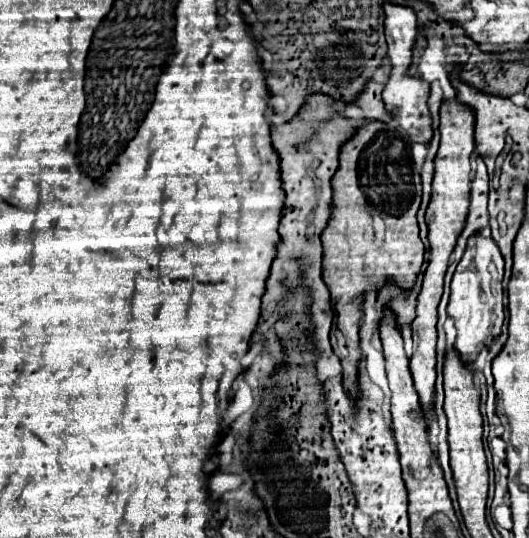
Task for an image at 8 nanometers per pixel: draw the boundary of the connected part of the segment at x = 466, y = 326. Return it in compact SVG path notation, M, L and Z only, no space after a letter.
M474 233L468 239L466 251L452 277L452 293L448 303L448 315L454 317L454 327L458 331L456 351L468 363L474 363L480 349L490 345L490 341L500 333L504 321L502 305L502 277L504 277L504 259L496 241L488 233Z

